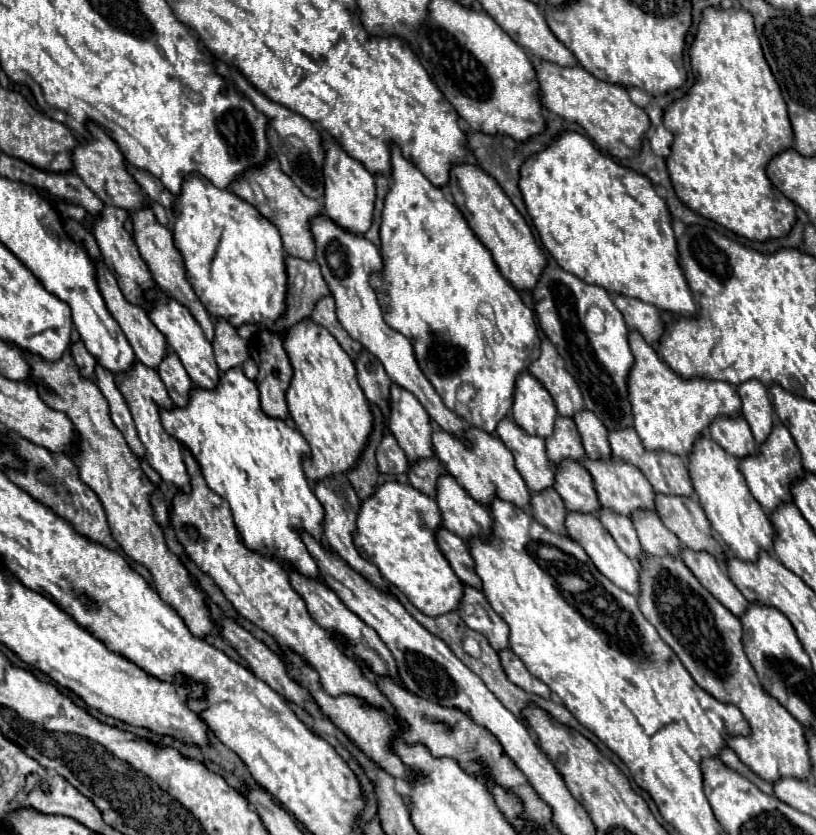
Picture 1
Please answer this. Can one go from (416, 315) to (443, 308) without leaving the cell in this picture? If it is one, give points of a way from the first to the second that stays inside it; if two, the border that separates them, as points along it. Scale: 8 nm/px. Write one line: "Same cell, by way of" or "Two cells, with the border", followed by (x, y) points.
Same cell, by way of (413, 310)

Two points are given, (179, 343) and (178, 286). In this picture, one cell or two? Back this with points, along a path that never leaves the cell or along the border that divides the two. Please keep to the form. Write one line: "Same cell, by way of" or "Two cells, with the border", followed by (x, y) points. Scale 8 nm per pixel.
Two cells, with the border (161, 290), (171, 296), (171, 298), (174, 298), (179, 304), (183, 304), (191, 312), (193, 318), (201, 325), (205, 338), (212, 343)

